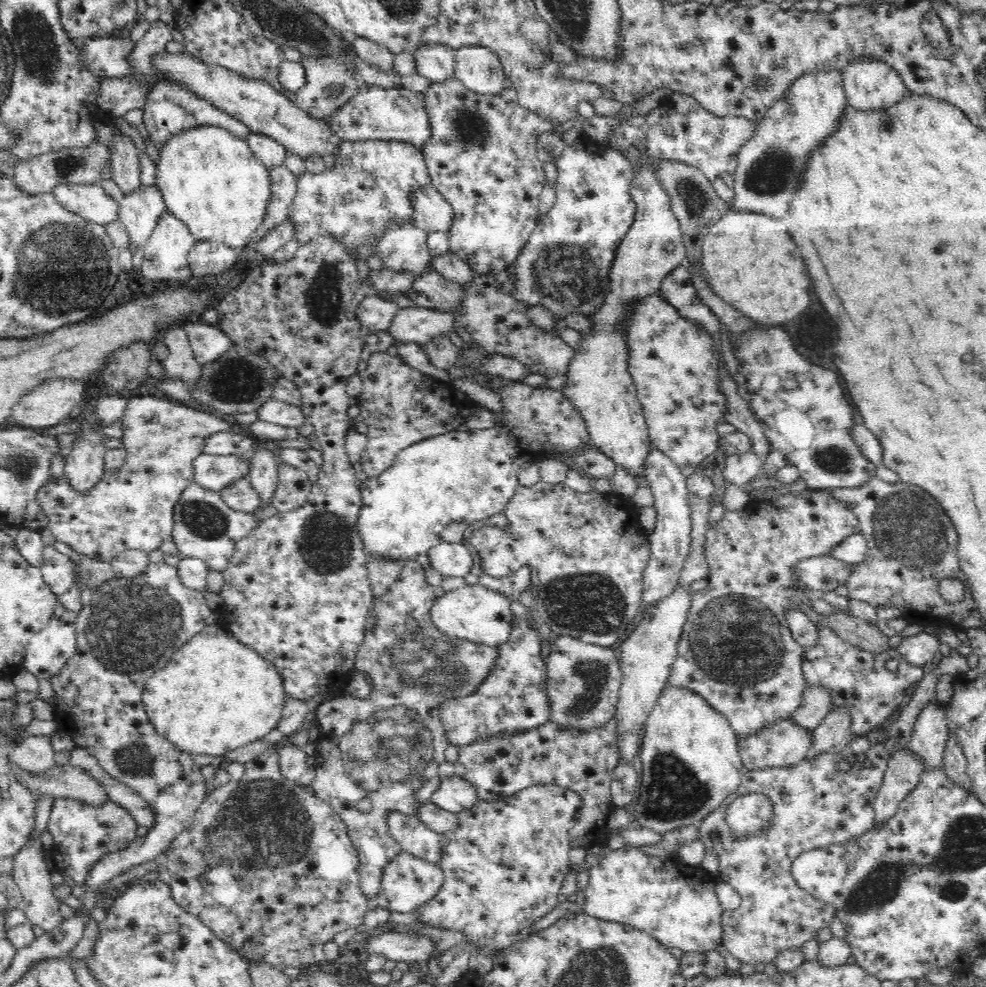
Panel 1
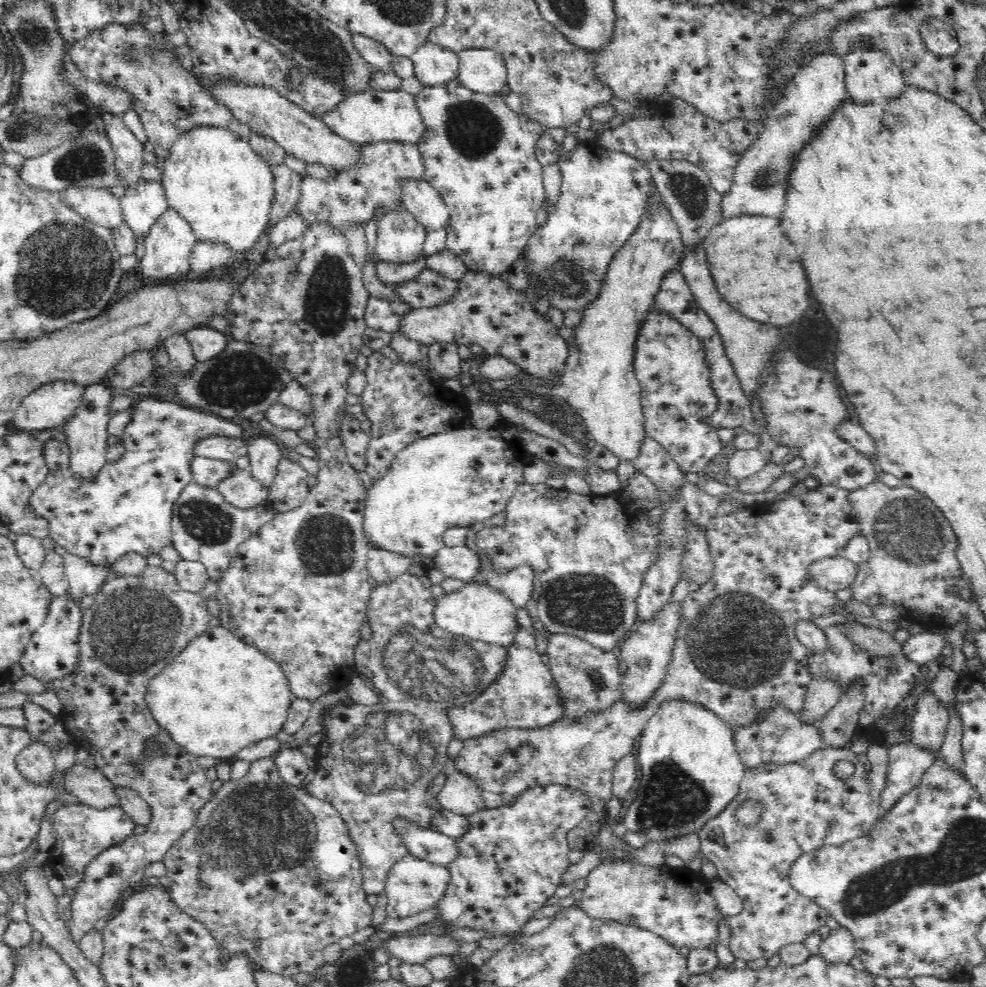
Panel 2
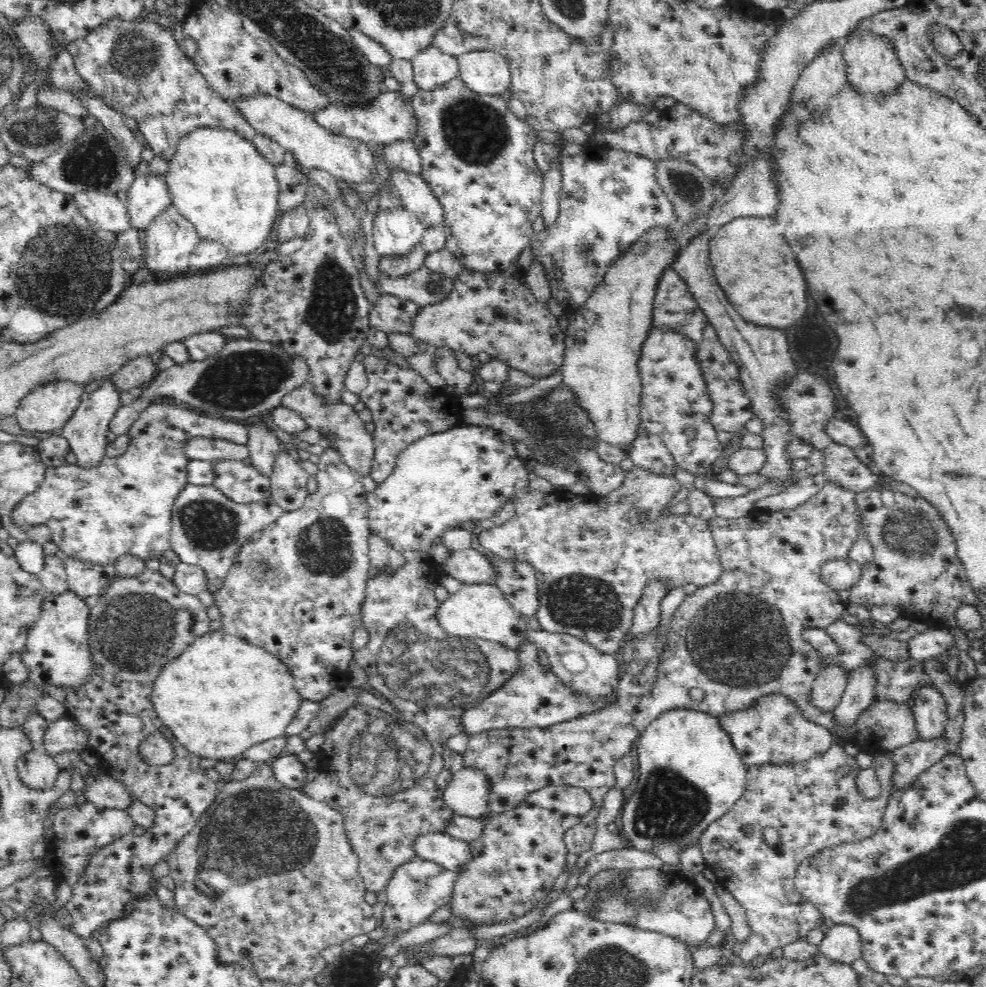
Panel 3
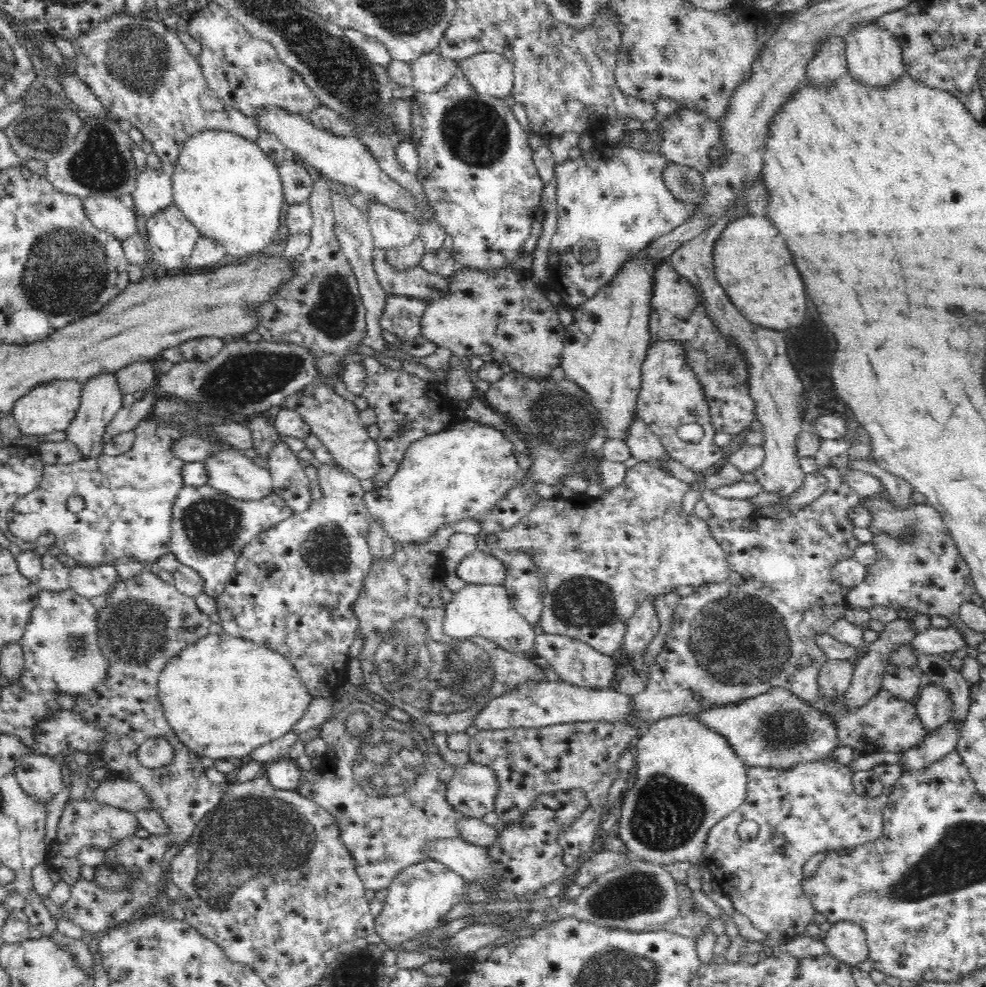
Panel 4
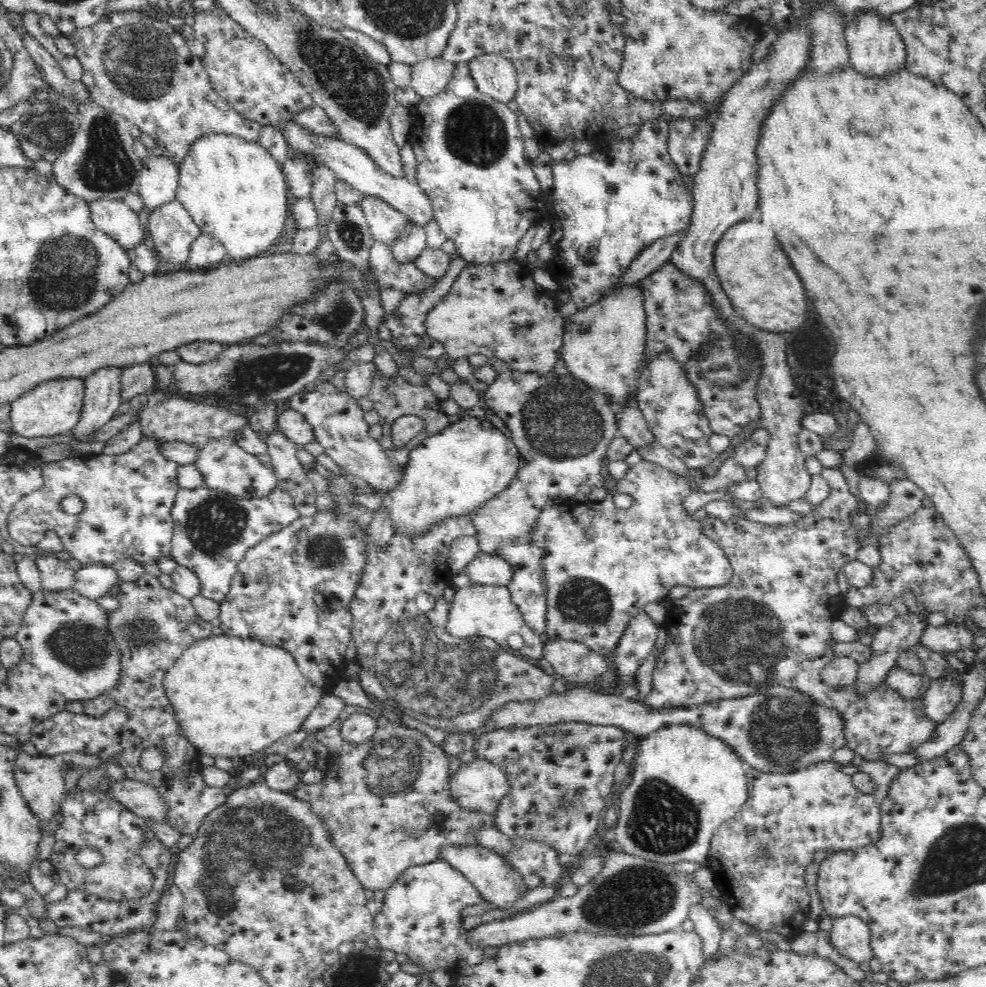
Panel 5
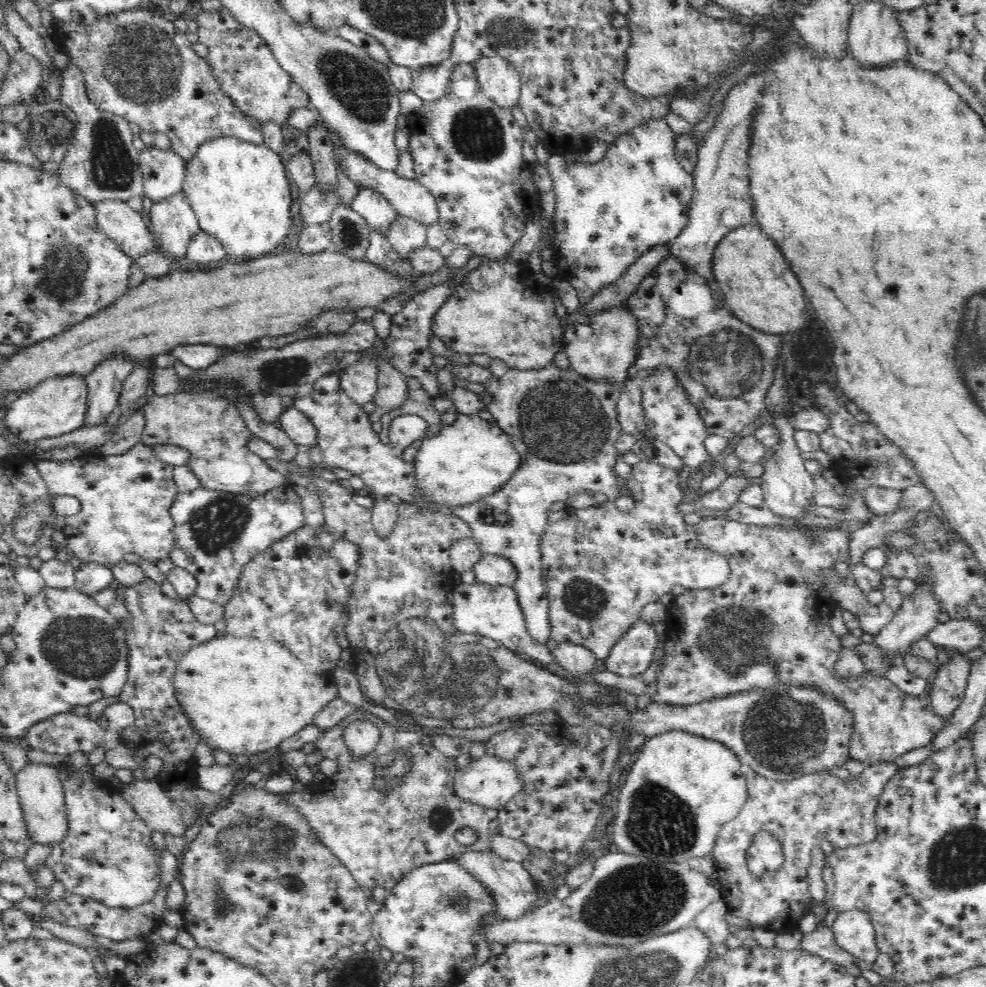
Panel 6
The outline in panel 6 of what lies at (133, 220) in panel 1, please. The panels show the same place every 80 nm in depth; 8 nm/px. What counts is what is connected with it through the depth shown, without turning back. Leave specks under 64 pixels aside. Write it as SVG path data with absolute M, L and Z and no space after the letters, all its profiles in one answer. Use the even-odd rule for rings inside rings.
M154 145L140 152L139 164L143 177L143 194L158 204L182 190L186 162L169 148L159 150Z

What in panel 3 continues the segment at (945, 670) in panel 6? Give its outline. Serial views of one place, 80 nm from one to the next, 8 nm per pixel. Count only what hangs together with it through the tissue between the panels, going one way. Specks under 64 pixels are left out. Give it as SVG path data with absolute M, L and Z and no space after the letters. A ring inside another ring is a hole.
M935 686L921 687L911 710L919 740L930 741L945 736L949 720L948 706Z

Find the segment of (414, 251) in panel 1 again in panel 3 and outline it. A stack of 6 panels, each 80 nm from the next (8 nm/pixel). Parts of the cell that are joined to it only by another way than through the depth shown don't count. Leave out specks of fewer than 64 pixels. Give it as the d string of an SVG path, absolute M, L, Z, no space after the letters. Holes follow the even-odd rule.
M402 206L376 211L373 220L374 245L382 257L402 257L421 245L427 228Z

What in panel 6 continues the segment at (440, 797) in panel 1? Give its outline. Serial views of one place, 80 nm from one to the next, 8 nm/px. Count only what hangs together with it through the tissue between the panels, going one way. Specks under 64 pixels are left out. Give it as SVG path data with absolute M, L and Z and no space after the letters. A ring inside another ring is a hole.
M486 754L458 769L453 785L454 792L460 800L481 806L483 809L498 810L519 791L521 780L515 773L514 765Z

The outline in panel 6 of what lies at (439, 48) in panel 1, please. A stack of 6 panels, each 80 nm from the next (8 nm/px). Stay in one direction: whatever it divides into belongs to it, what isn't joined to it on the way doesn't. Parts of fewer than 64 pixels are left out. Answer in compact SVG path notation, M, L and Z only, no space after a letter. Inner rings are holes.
M442 62L421 66L411 71L411 90L424 102L432 102L446 94L453 67L450 62Z

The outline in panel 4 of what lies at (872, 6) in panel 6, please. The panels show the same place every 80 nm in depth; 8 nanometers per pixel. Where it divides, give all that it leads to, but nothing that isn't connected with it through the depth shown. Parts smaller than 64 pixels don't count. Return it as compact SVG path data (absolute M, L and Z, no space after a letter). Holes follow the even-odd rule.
M872 22L862 24L856 31L843 38L848 74L860 84L870 88L884 89L896 84L905 73L905 66L898 41L886 30L878 29Z

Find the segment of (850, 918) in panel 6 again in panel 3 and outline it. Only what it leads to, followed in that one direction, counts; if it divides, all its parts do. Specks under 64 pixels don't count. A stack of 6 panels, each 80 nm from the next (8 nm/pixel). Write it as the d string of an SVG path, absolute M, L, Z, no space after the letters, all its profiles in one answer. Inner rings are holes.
M835 924L818 945L819 952L834 962L852 964L861 958L861 940L857 930L846 924Z

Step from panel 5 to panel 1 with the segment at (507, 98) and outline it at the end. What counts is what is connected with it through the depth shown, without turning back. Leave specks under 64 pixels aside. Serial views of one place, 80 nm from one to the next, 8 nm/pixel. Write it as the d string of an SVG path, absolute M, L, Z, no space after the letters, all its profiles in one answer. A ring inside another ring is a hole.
M487 46L457 48L454 77L477 94L499 94L506 78L499 56Z

